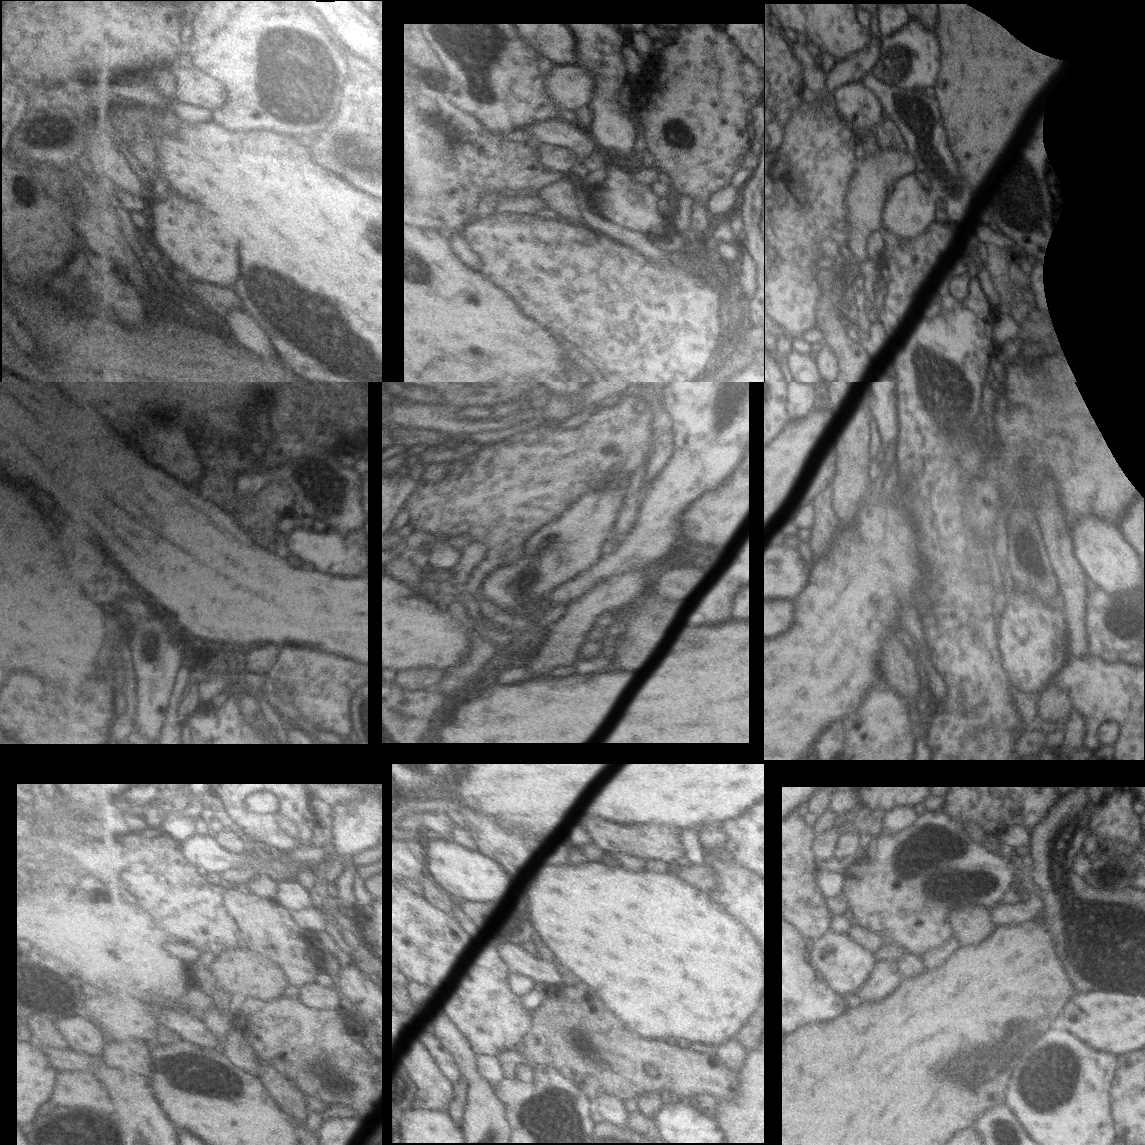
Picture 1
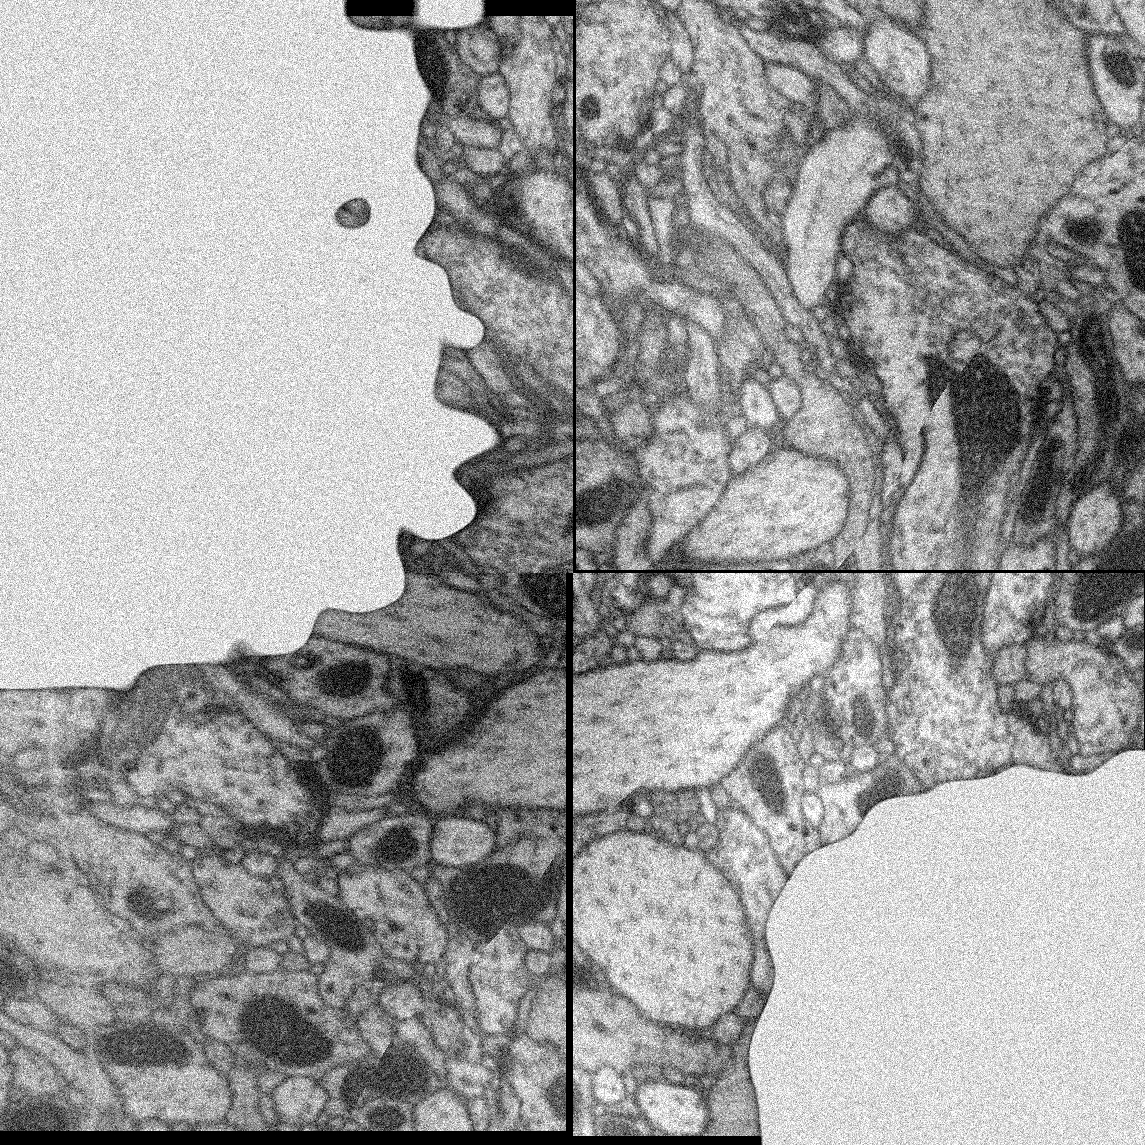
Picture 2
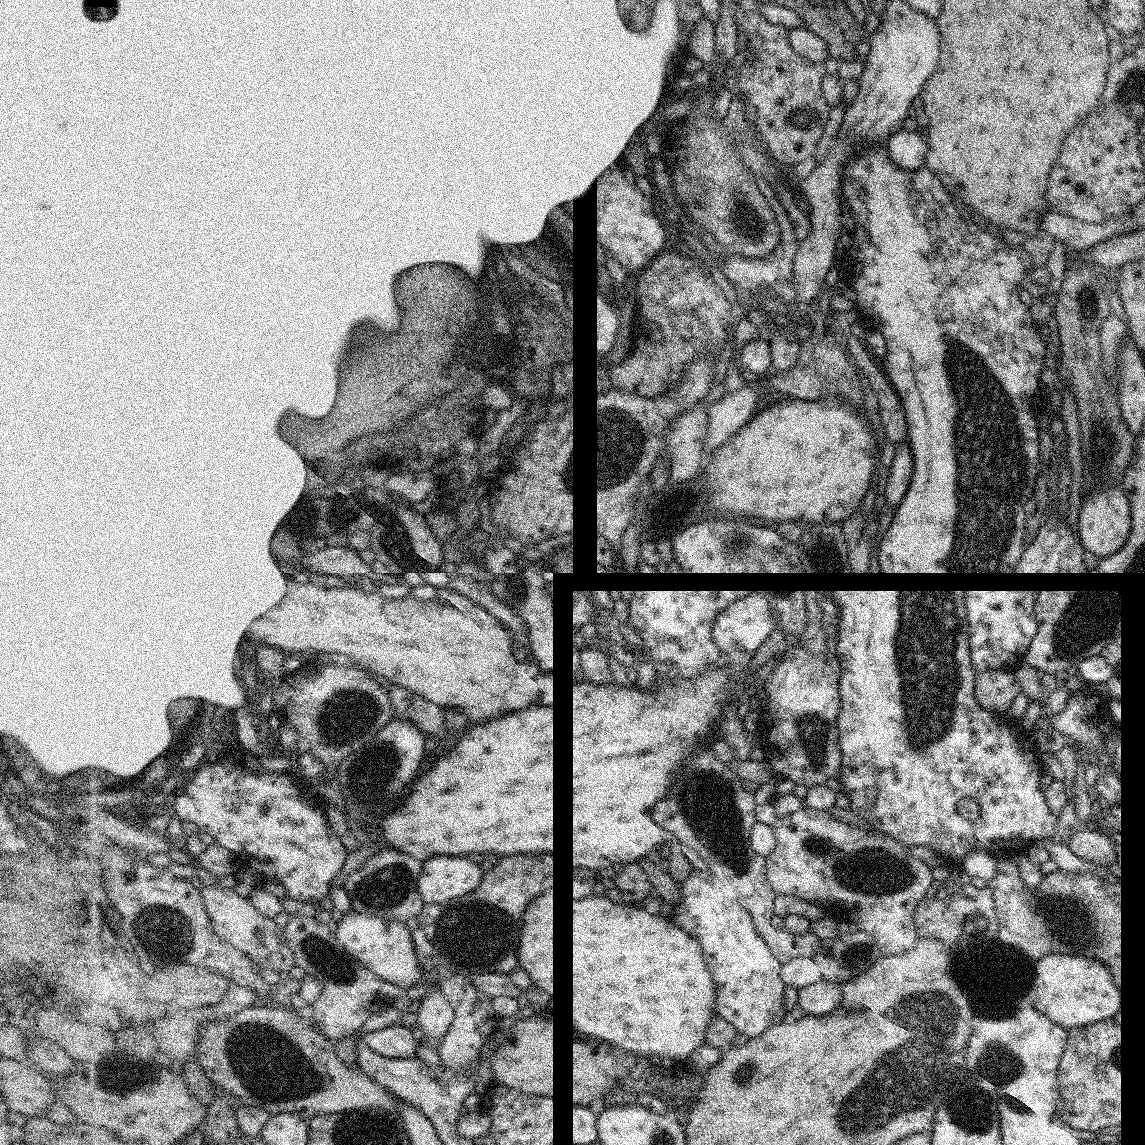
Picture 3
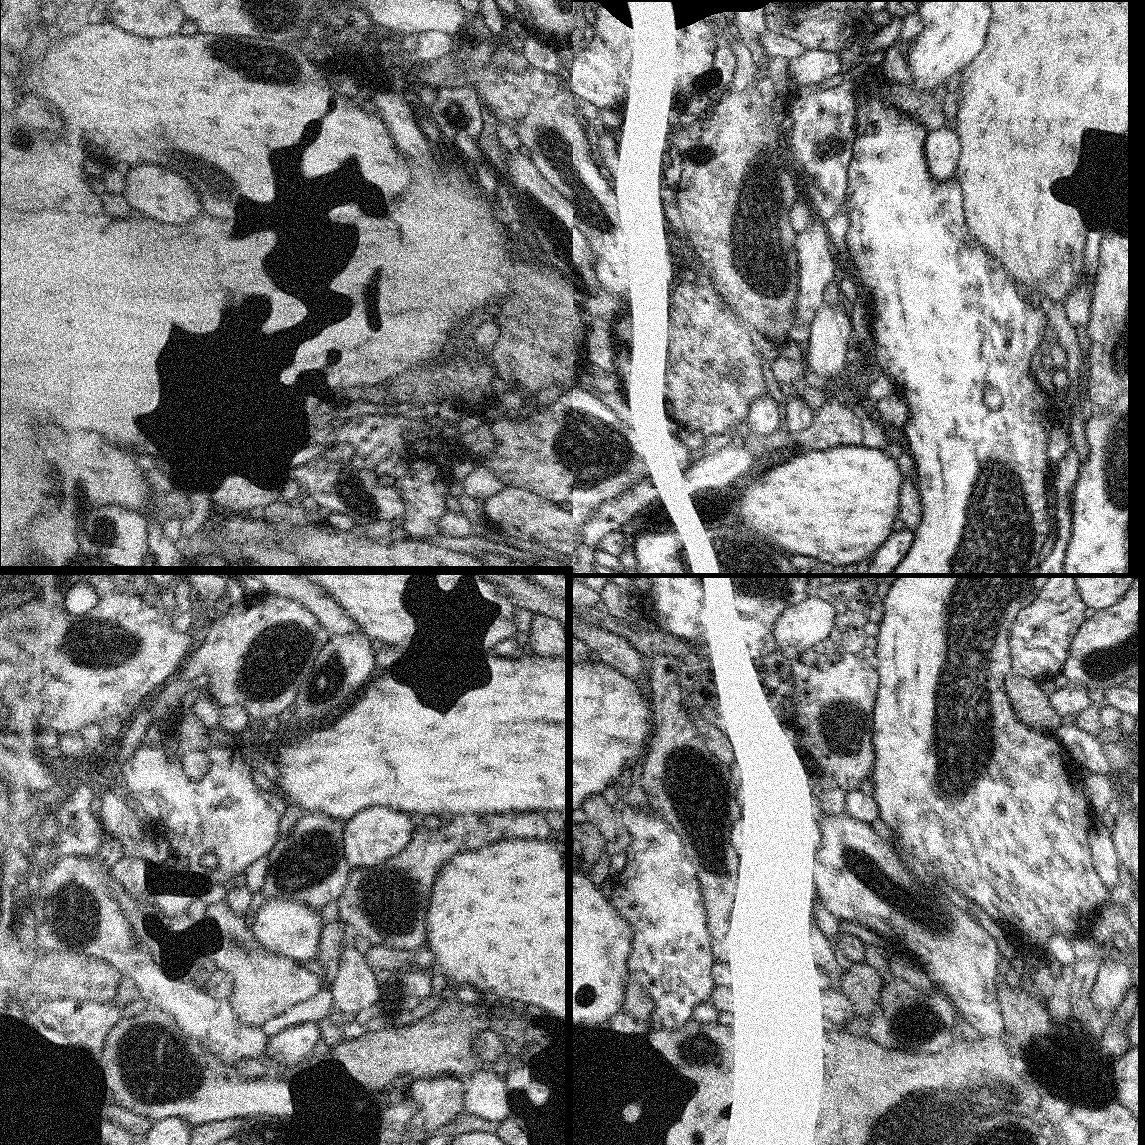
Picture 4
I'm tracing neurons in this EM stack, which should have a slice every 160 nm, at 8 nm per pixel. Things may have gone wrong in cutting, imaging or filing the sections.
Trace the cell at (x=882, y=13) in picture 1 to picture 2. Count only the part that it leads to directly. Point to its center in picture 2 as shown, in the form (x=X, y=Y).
(x=848, y=17)

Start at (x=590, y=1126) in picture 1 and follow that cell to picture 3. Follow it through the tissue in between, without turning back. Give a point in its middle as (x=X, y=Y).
(x=527, y=1127)

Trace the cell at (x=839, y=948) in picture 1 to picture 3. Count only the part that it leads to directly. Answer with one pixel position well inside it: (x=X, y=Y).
(x=807, y=969)

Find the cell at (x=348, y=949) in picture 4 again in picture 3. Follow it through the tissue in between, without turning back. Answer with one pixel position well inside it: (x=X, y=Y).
(x=436, y=1018)

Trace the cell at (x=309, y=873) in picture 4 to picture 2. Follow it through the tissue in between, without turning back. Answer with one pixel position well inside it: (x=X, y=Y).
(x=399, y=843)

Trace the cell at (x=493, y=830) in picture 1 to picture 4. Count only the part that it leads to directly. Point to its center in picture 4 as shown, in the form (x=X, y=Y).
(x=391, y=903)

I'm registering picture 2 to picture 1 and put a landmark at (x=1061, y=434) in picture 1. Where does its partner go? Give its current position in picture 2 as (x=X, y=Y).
(x=1102, y=437)

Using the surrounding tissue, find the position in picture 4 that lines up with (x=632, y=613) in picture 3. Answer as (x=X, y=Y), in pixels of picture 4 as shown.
(x=658, y=600)

